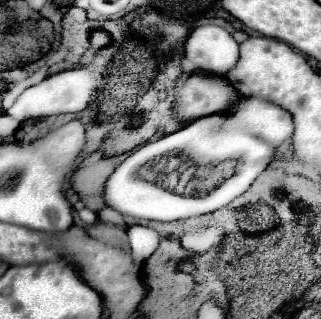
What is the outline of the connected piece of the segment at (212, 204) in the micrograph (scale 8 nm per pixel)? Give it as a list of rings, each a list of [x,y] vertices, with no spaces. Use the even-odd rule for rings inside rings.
[[[224,114],[220,116],[204,116],[190,124],[186,124],[182,130],[162,136],[156,142],[148,142],[142,148],[134,150],[106,180],[104,184],[104,202],[108,208],[120,212],[122,216],[152,220],[152,218],[190,218],[198,214],[214,212],[222,206],[228,206],[232,200],[242,196],[250,184],[266,170],[268,162],[272,160],[274,148],[266,144],[264,140],[258,140],[256,136],[228,126],[228,120]],[[198,166],[214,166],[214,172],[222,180],[218,180],[218,186],[210,190],[204,196],[188,196],[178,194],[172,190],[166,190],[154,182],[148,182],[144,178],[156,178],[156,180],[184,180],[184,178],[198,178],[198,172],[190,170],[192,174],[186,174],[186,168]]]

